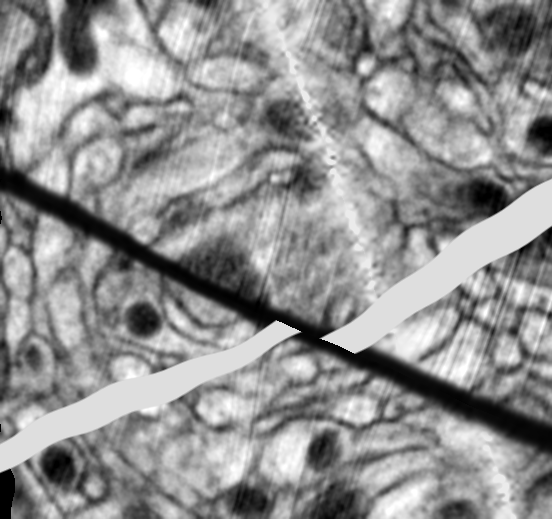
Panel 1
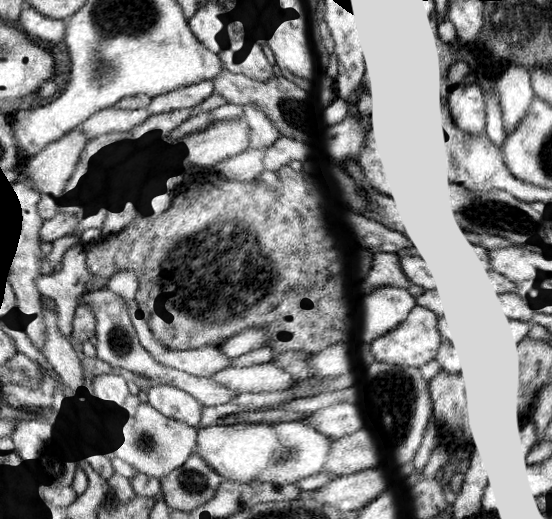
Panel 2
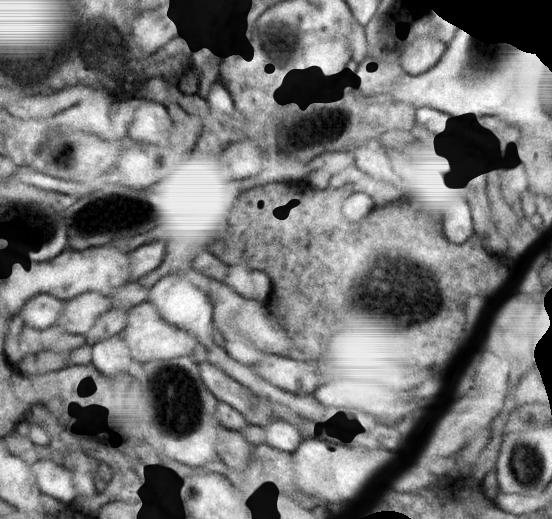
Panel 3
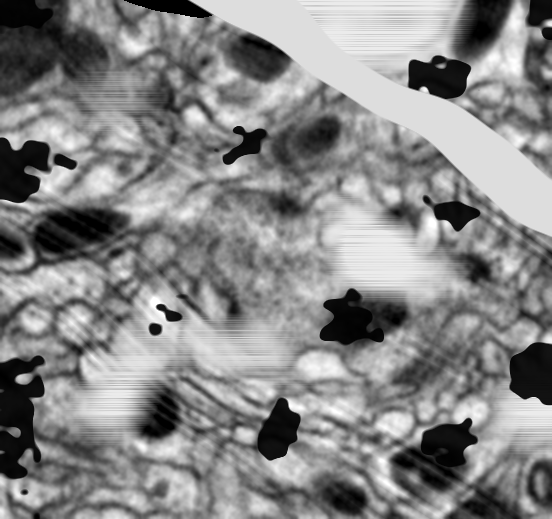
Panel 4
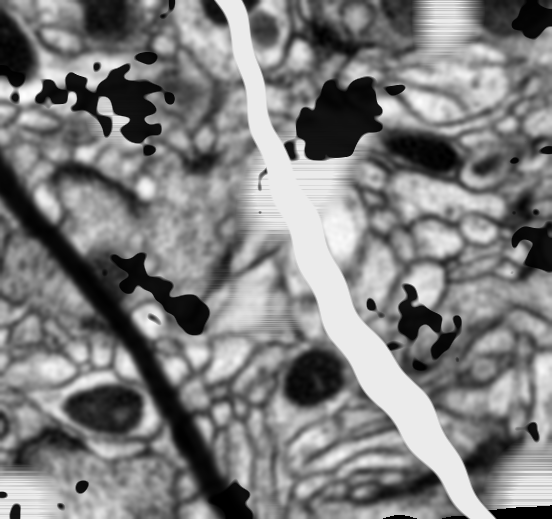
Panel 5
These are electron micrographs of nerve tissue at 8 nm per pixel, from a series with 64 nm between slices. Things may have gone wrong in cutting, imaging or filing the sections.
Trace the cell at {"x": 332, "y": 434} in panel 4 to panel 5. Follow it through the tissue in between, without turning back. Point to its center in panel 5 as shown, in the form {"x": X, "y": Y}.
{"x": 197, "y": 396}

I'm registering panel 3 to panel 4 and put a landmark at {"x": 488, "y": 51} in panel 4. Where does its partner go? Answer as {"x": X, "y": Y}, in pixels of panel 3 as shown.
{"x": 498, "y": 81}

